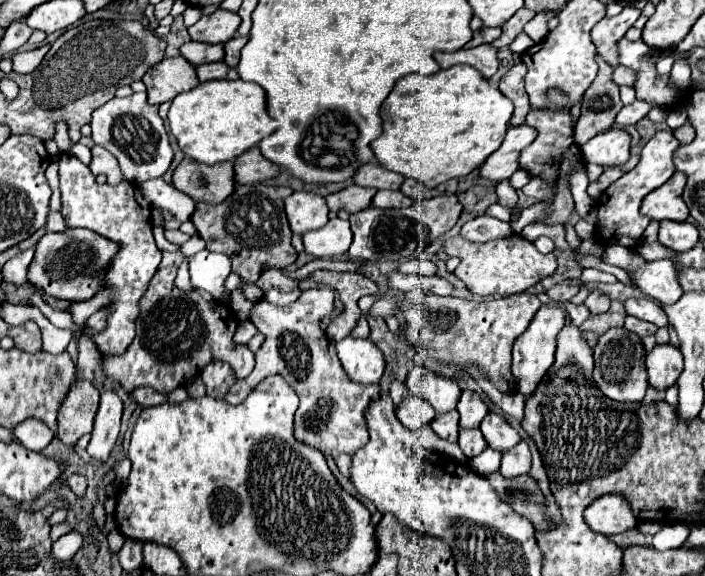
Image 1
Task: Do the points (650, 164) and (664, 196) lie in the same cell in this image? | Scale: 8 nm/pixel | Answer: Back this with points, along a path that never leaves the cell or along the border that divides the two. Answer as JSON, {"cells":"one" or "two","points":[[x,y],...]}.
{"cells":"two","points":[[651,220],[651,218],[644,216],[640,212],[642,200],[650,192],[657,190],[662,184],[668,182],[675,171]]}

